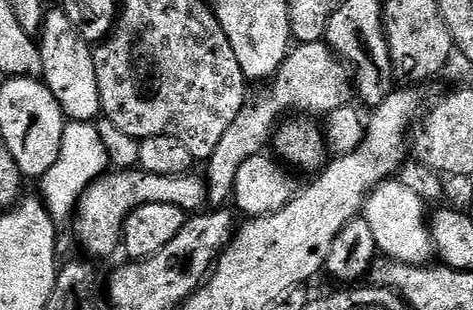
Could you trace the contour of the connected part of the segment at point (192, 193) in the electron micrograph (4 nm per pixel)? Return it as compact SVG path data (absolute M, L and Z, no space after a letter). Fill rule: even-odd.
M131 167L131 169L124 170L123 173L107 172L98 180L93 181L83 191L78 200L77 210L72 217L72 228L74 227L75 233L73 236L76 241L76 236L78 236L83 251L87 253L83 254L87 258L98 259L94 257L110 257L114 252L119 252L126 220L141 205L172 203L187 211L201 210L207 204L207 184L201 176L194 176L152 175L143 173L137 167Z

